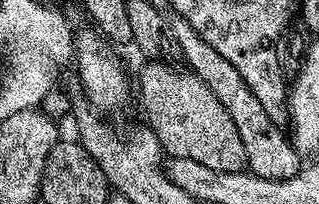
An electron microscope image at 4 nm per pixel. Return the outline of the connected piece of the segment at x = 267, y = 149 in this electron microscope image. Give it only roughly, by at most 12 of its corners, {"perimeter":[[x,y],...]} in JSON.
{"perimeter":[[169,17],[183,65],[230,112],[247,169],[272,181],[302,159],[242,72],[184,18]]}

